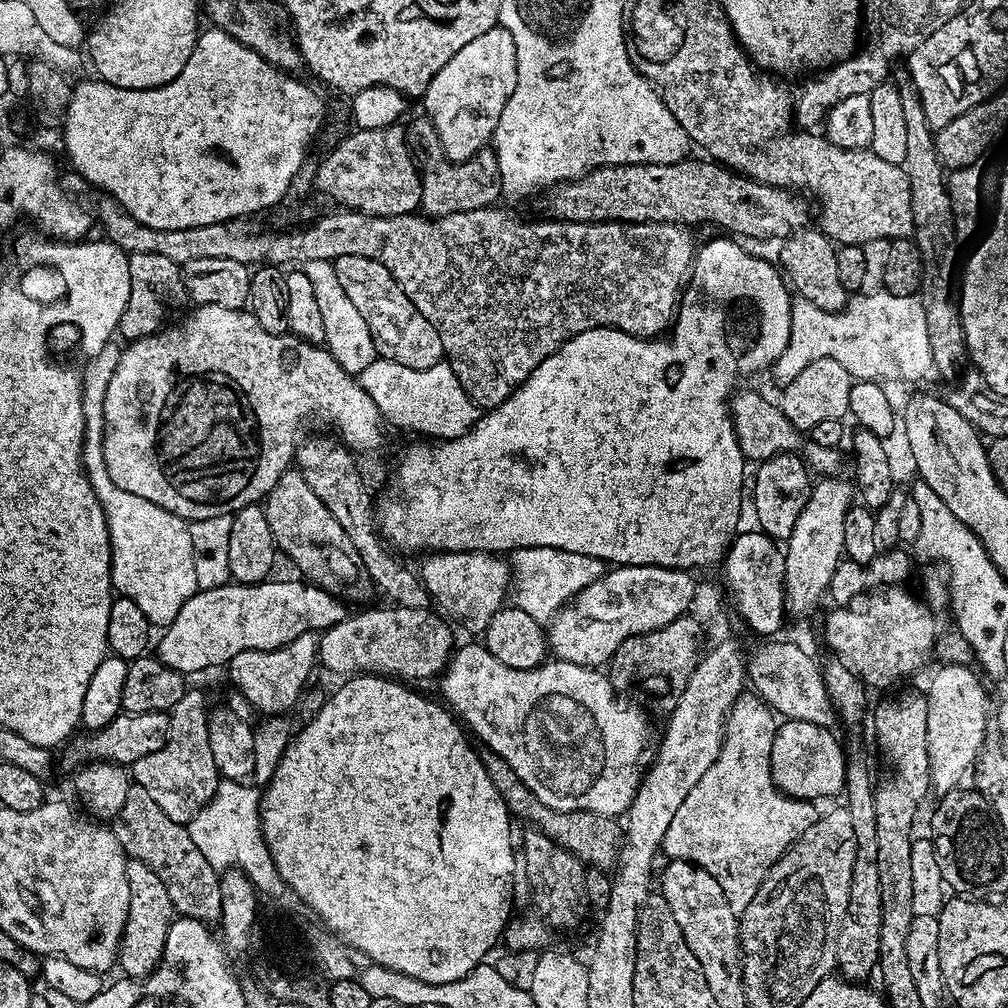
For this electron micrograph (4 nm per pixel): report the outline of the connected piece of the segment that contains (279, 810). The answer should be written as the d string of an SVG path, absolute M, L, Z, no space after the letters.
M356 674L351 678L345 679L344 684L337 690L333 696L329 695L324 701L322 710L318 710L318 714L309 724L303 725L293 735L292 741L288 744L284 756L278 762L278 766L274 770L271 780L267 781L266 787L263 789L262 799L260 802L260 823L264 829L264 841L268 843L270 854L274 858L274 866L278 866L278 874L288 884L290 890L294 890L294 894L298 894L298 898L304 903L305 909L310 913L313 912L315 919L324 925L343 943L347 945L353 953L361 952L365 956L365 961L373 964L380 964L382 968L389 968L397 971L398 974L410 975L411 978L421 979L422 982L428 983L450 983L458 982L460 979L466 978L477 967L485 963L488 951L497 943L501 943L504 929L508 926L508 921L513 915L512 894L514 887L512 879L514 872L518 869L518 852L510 842L510 830L514 823L513 817L508 811L506 802L498 794L498 790L494 790L494 782L490 782L490 774L486 774L486 766L480 761L480 752L472 749L468 745L469 737L466 735L465 729L458 723L457 717L443 703L435 704L432 700L427 700L424 696L419 696L415 692L415 687L409 686L407 683L401 682L396 678L389 678L383 674Z

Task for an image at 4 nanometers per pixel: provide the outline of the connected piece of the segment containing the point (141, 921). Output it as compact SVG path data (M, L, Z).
M129 859L126 866L126 883L130 886L130 910L126 914L126 926L120 939L118 968L125 977L143 980L160 966L160 953L166 946L166 934L174 919L174 909L166 886L150 866Z

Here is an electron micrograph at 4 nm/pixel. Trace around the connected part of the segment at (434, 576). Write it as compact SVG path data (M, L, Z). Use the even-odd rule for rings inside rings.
M441 552L425 560L428 561L418 568L418 575L429 597L437 604L435 607L441 613L449 612L444 614L466 631L485 633L496 612L505 607L510 592L509 561L490 552Z

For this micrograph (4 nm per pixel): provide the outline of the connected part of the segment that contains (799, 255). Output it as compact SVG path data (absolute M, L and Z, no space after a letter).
M803 228L788 236L771 236L770 239L740 235L735 237L735 241L739 249L750 257L779 264L781 269L787 268L789 283L801 299L810 301L827 312L839 312L845 307L850 296L839 277L835 245L819 229L810 229Z

